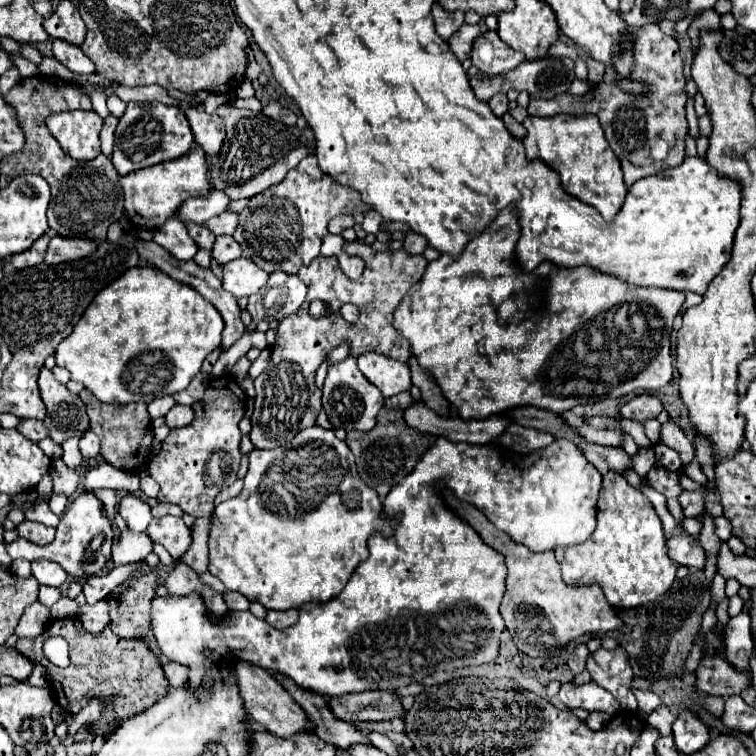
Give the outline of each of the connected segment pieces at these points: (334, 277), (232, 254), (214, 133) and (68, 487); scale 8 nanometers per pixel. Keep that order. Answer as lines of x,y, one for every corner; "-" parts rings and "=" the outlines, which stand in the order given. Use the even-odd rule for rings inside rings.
344,243
348,255
358,255
364,259
366,267
358,281
350,281
338,267
338,259
316,257
312,265
300,269
298,277
308,285
308,295
304,305
292,315
280,321
276,343
272,347
270,363
260,377
254,379
256,401
252,413
252,431
250,439
256,449
274,449
286,445
296,433
304,427
314,425
318,411
322,409
322,393
314,385
314,377
330,349
338,347
342,341
350,343
350,355
358,357
366,351
384,353
396,361
408,363
410,347
404,337
392,327
392,313
406,291
420,281
426,271
428,261
422,255
410,255
404,249
400,251
374,251
366,243
-
312,299
326,301
330,305
330,315
324,319
312,319
308,315
308,303
-
344,303
354,303
360,309
356,323
344,321
340,307
=
220,235
216,237
216,243
214,243
214,249
212,249
212,257
218,261
218,263
228,263
232,259
238,259
242,255
242,249
240,245
234,241
234,237
230,235
=
188,107
186,117
190,121
196,143
202,145
206,155
218,155
224,141
224,123
216,113
206,113
200,107
=
56,447
56,451
50,451
46,453
50,459
52,459
52,479
54,479
54,489
52,489
52,495
72,495
76,491
76,485
78,485
78,475
76,471
72,471
70,467
64,465
62,457
60,457
60,447

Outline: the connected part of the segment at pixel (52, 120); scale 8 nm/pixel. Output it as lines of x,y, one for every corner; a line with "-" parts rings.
62,111
46,119
50,133
58,139
62,151
76,161
90,161
100,155
100,129
104,125
102,117
94,111

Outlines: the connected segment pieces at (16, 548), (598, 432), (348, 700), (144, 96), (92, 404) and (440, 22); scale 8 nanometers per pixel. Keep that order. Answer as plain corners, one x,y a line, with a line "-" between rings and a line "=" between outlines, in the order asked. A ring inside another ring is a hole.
92,491
80,493
72,501
72,505
62,513
58,529
56,529
56,537
52,543
40,547
36,543
30,543
30,541
24,541
22,537
18,537
6,545
8,555
12,559
20,559
20,557
28,559
28,561
52,559
52,561
60,563
64,567
64,571
68,575
72,575
76,581
98,575
98,571
102,571
110,559
110,547
112,547
112,527
110,527
108,517
102,513
102,501
=
584,425
584,427
574,427
584,439
592,441
592,443
600,443
600,445
620,445
620,429
596,429
592,425
=
368,691
368,693
346,693
328,701
332,713
342,721
386,721
400,717
402,705
394,691
=
120,85
116,89
116,95
122,101
136,101
136,103
150,103
150,101
160,101
160,103
168,103
168,105
178,105
178,101
174,101
164,87
158,85
138,85
138,87
124,87
=
82,389
80,399
86,403
88,417
90,417
90,429
100,437
100,455
104,457
106,463
118,467
118,469
128,469
134,471
136,467
144,465
148,461
148,449
152,445
154,433
152,433
152,421
148,417
146,405
138,403
128,403
128,405
110,405
98,401
88,389
=
438,1
434,3
432,15
434,15
434,23
436,23
436,33
444,41
448,41
448,37
464,23
464,13
462,11
446,11

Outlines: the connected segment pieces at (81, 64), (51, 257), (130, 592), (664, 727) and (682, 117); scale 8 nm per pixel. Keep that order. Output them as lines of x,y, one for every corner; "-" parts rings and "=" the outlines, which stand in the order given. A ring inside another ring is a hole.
54,39
54,57
66,65
70,71
78,73
78,75
92,75
94,73
94,63
82,53
80,47
76,45
68,45
66,41
60,41
60,39
=
54,235
48,243
44,263
56,265
56,263
66,263
66,261
76,261
80,257
90,257
94,251
96,251
96,241
=
148,571
118,585
108,597
112,631
120,637
146,637
150,627
150,601
156,595
158,575
=
658,707
654,709
650,715
644,717
644,721
652,727
656,727
660,731
660,735
670,735
670,727
672,727
672,721
674,721
674,713
670,713
668,707
=
644,25
640,29
628,27
634,39
634,55
636,55
636,67
630,75
630,79
646,81
652,85
652,91
646,97
634,97
630,93
620,91
612,83
616,79
622,79
610,65
606,67
606,75
602,83
598,83
592,91
584,95
570,95
562,93
560,97
552,99
530,99
528,113
536,117
552,117
558,113
564,115
596,115
600,117
600,125
606,133
606,141
616,153
622,171
624,171
624,183
626,187
632,187
638,179
656,175
664,169
676,167
684,161
684,135
688,133
686,123
686,93
684,93
684,73
682,73
682,57
680,57
680,45
674,37
664,35
658,25
-
654,139
664,139
670,145
668,157
664,161
652,161
650,157
650,143

